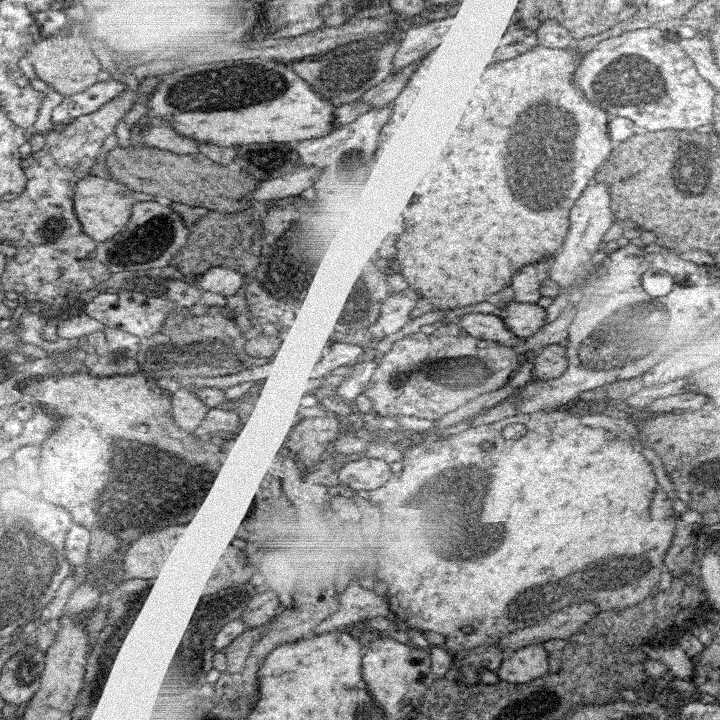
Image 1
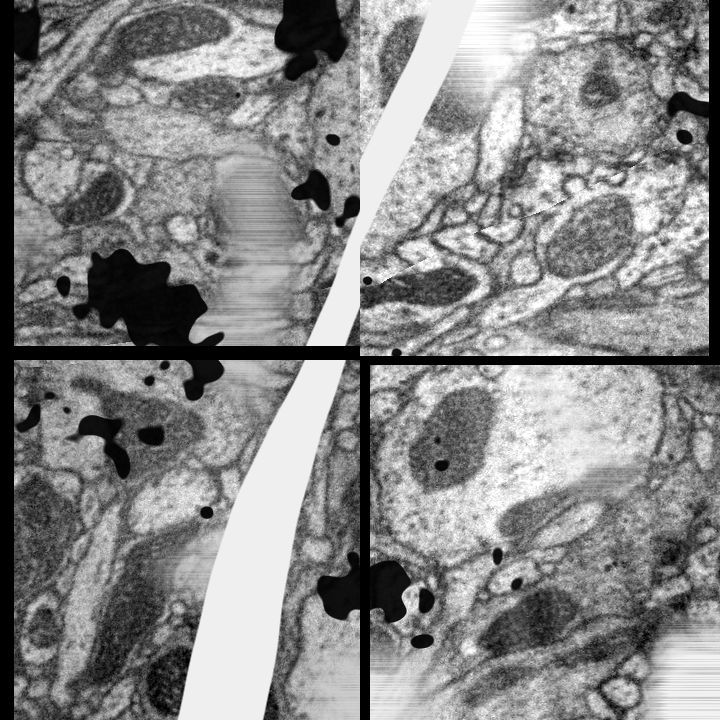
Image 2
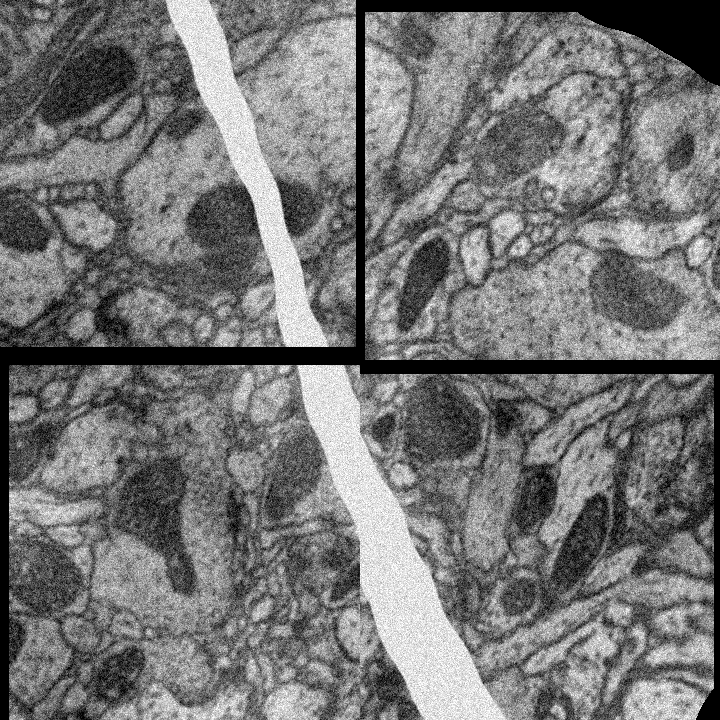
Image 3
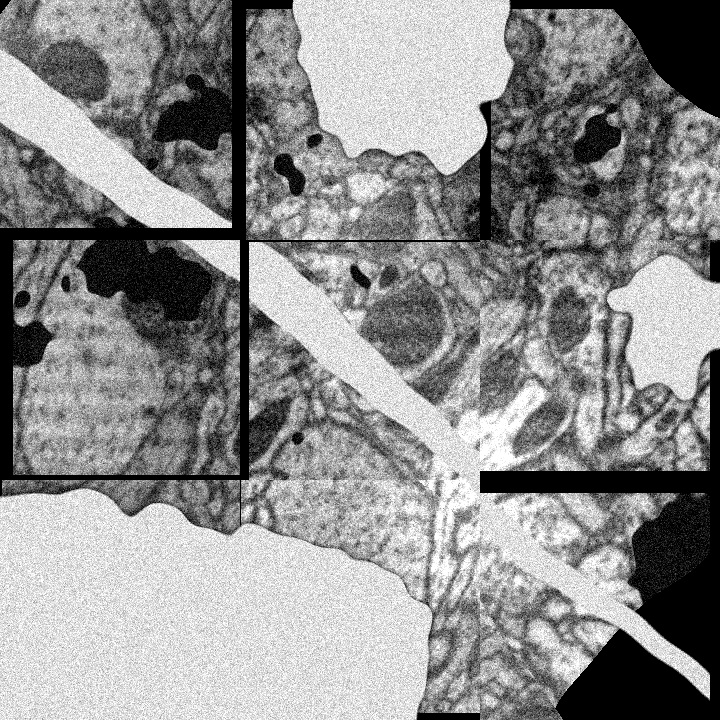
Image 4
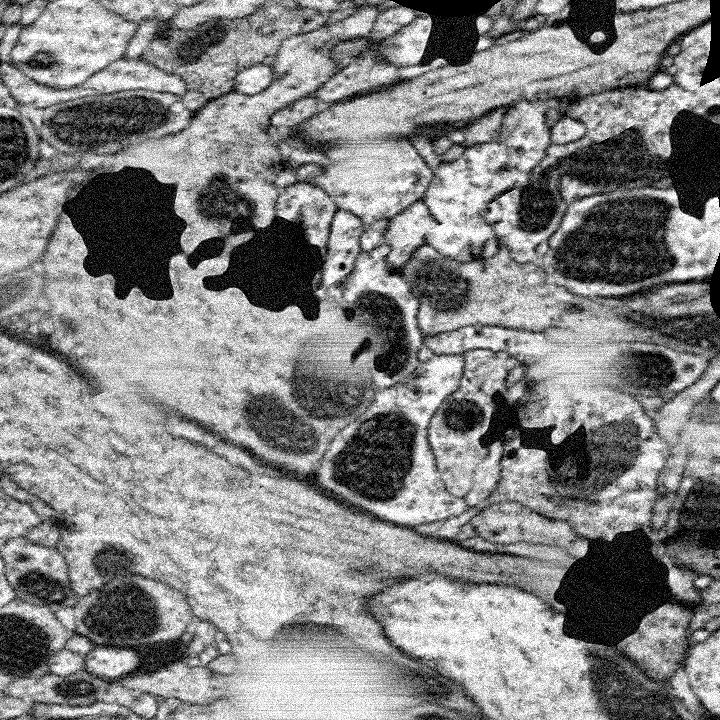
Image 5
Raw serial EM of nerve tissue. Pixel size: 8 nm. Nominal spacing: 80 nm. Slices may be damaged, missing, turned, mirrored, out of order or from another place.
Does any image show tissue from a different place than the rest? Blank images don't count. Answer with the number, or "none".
5

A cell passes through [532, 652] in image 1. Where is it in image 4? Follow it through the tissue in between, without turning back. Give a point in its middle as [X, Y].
[23, 248]

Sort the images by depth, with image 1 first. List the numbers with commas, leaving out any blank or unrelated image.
1, 2, 3, 4

